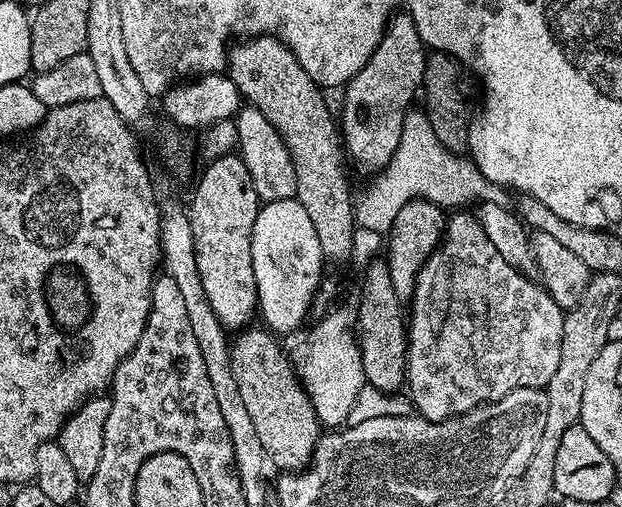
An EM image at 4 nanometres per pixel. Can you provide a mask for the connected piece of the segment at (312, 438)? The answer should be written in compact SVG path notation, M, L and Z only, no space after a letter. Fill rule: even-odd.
M249 326L238 331L231 340L229 362L235 376L235 386L239 386L239 394L243 398L247 415L251 417L251 422L255 425L255 431L259 433L259 443L263 445L266 461L272 467L274 464L275 467L281 468L277 470L282 473L296 472L304 469L312 460L315 446L323 435L323 425L317 420L316 412L294 371L294 365L291 363L290 357L285 357L284 350L277 345L278 337L264 327L253 327Z

